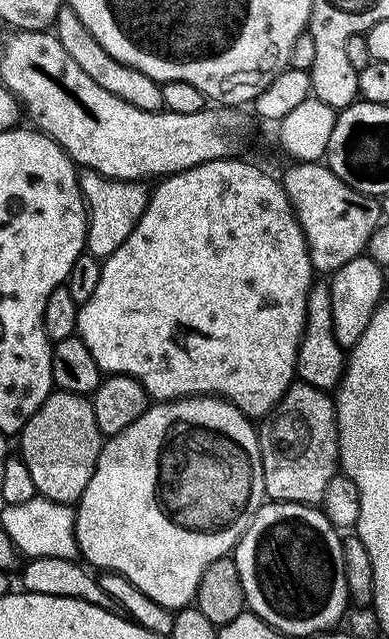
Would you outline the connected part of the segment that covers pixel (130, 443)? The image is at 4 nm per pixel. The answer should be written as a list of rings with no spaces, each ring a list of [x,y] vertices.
[[[183,396],[179,400],[153,402],[142,416],[135,418],[135,422],[127,426],[127,430],[108,437],[102,443],[95,474],[91,474],[91,482],[87,482],[87,490],[83,490],[81,499],[75,505],[77,550],[80,559],[86,565],[101,572],[123,574],[127,582],[135,582],[135,586],[139,586],[139,590],[143,590],[147,598],[155,598],[159,606],[174,610],[188,608],[194,603],[197,587],[207,566],[216,559],[223,559],[232,553],[237,547],[237,539],[247,530],[247,526],[253,521],[253,515],[259,511],[262,504],[266,503],[266,500],[261,441],[258,429],[250,417],[241,413],[231,401],[222,400],[219,396]]]

